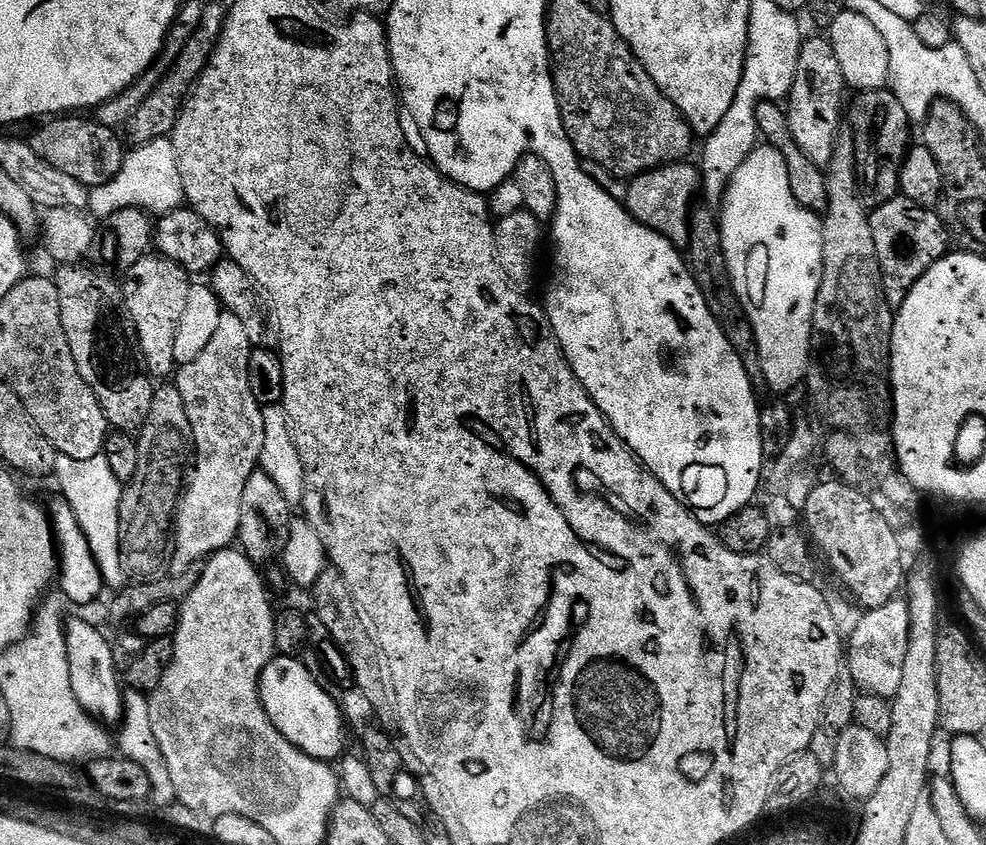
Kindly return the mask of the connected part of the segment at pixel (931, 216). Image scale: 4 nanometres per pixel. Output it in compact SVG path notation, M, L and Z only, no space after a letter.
M903 198L879 205L870 215L870 230L874 234L880 276L884 279L884 296L896 306L908 297L918 278L922 278L934 262L950 251L948 230L939 215L933 209L923 208Z

